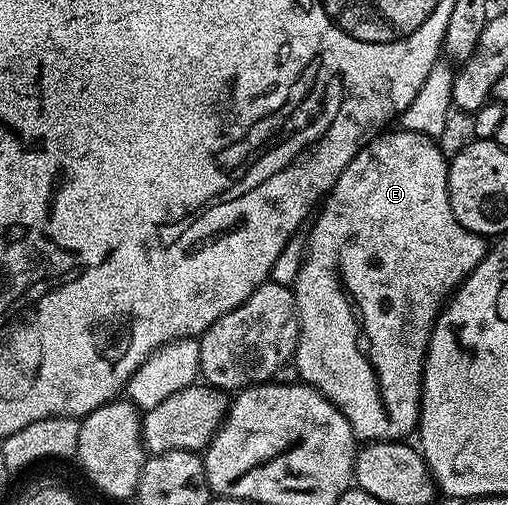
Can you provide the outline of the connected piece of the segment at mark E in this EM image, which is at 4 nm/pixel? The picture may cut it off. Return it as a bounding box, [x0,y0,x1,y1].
[291,129,487,443]

